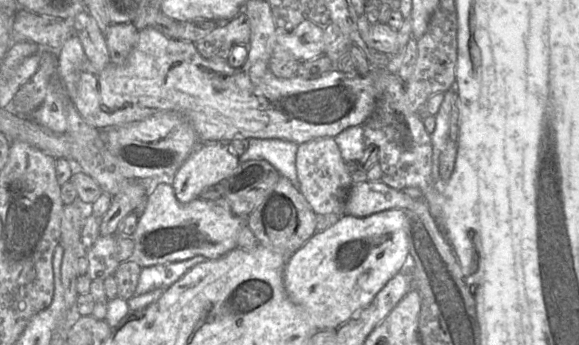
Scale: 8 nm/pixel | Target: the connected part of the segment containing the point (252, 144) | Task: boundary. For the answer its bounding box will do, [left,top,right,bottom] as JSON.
[239,138,299,189]

